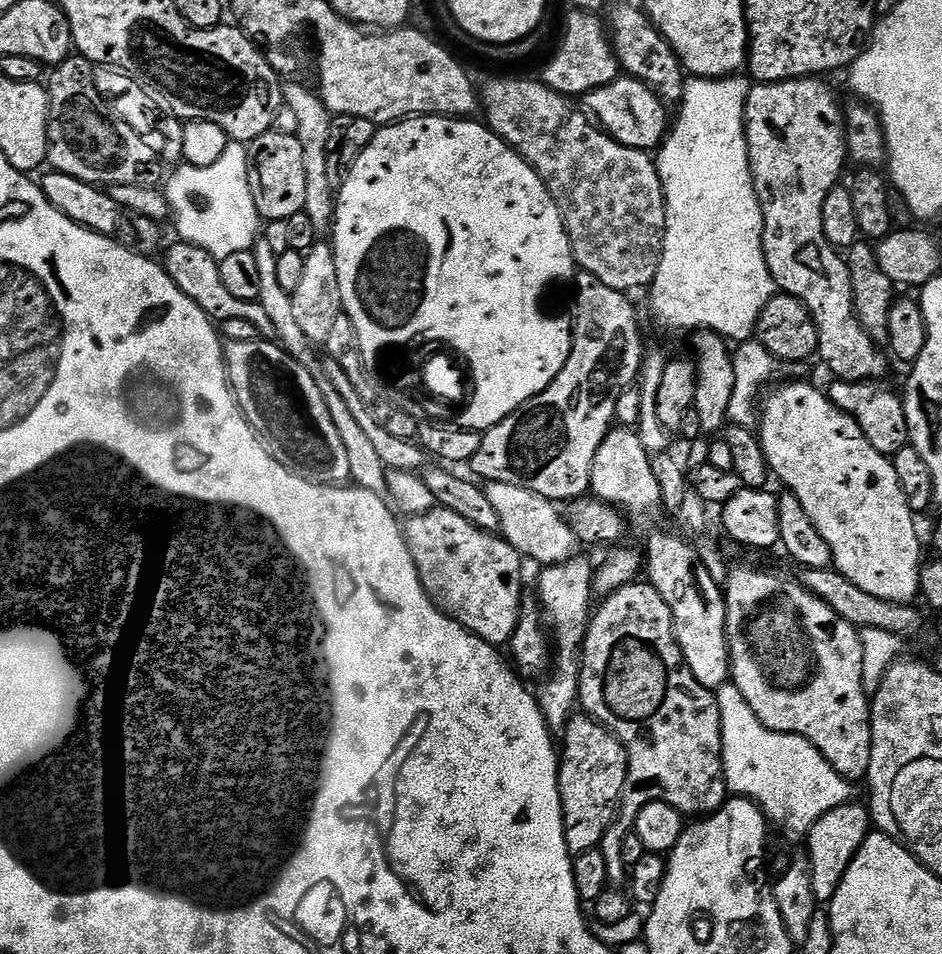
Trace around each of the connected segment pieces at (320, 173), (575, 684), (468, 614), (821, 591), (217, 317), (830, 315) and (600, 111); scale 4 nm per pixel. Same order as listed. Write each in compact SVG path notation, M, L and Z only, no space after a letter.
M300 84L283 85L284 102L287 108L294 110L298 117L298 126L294 135L302 142L302 158L306 158L306 206L303 215L308 216L312 228L316 232L331 233L334 228L334 217L336 214L336 202L334 199L334 181L328 176L328 144L334 127L333 113L322 103L319 95Z
M573 558L561 564L544 566L539 569L540 596L538 595L538 604L542 609L542 620L554 637L555 649L557 646L560 650L557 656L555 653L554 663L547 675L543 677L545 680L541 682L540 692L538 691L540 712L544 715L549 729L552 730L563 729L564 725L572 719L580 694L581 652L584 646L584 636L588 632L590 613L594 608L594 600L592 604L594 564L580 559Z
M435 506L426 513L413 515L407 522L409 522L409 524L406 524L408 549L412 555L416 573L420 575L420 580L424 584L424 591L428 593L428 597L432 599L433 604L435 604L444 615L449 616L452 620L457 620L465 630L473 632L474 635L482 638L487 644L495 644L497 646L507 645L509 641L511 641L514 630L520 621L520 610L522 607L522 595L520 596L520 591L524 588L524 568L520 565L520 563L522 563L520 553L514 550L514 546L507 544L503 536L491 532L484 532L478 526L466 522L466 518L462 518L462 514L454 514L454 510L450 510L449 508Z
M835 567L805 568L799 573L798 579L804 589L817 596L822 602L826 602L826 606L830 606L830 610L834 610L838 618L846 618L846 622L853 624L857 630L874 628L907 638L907 636L918 635L924 628L923 614L918 609L912 608L916 606L911 603L899 604L886 602L882 598L874 598L874 594L866 594L866 590L858 590L858 586L854 586L850 578L837 572Z
M175 243L167 245L168 253L166 253L166 248L163 253L165 256L164 260L162 259L162 267L168 277L176 283L178 290L182 290L182 294L186 294L186 298L193 300L213 321L223 322L230 318L246 318L250 322L254 322L254 326L258 326L261 337L275 337L274 322L270 322L270 317L266 315L266 310L262 310L259 302L234 298L234 294L230 294L230 290L226 290L226 286L222 286L222 274L218 260L206 250L193 244Z
M801 78L798 80L780 80L777 84L757 83L755 86L749 87L748 101L744 104L744 133L746 134L746 142L748 143L748 157L750 158L750 170L752 171L752 181L754 182L754 190L760 199L762 206L762 214L764 215L764 233L762 234L762 242L764 243L764 253L766 254L766 266L770 270L770 274L774 278L777 289L781 293L798 298L808 308L809 314L817 330L818 336L818 356L824 359L824 364L833 373L831 374L838 380L875 380L879 381L884 378L888 372L889 357L883 356L881 345L876 344L868 334L864 327L858 322L856 317L856 307L852 301L852 283L850 282L850 274L848 273L848 261L832 245L826 238L826 234L822 230L822 202L826 202L826 194L830 194L830 190L834 190L841 183L840 171L846 165L846 128L845 113L840 112L840 104L836 101L836 96L832 93L832 88L827 84L824 78Z
M620 74L606 86L584 93L582 108L603 132L627 148L659 149L670 131L670 116L668 120L665 101L649 84L642 83L635 76Z

